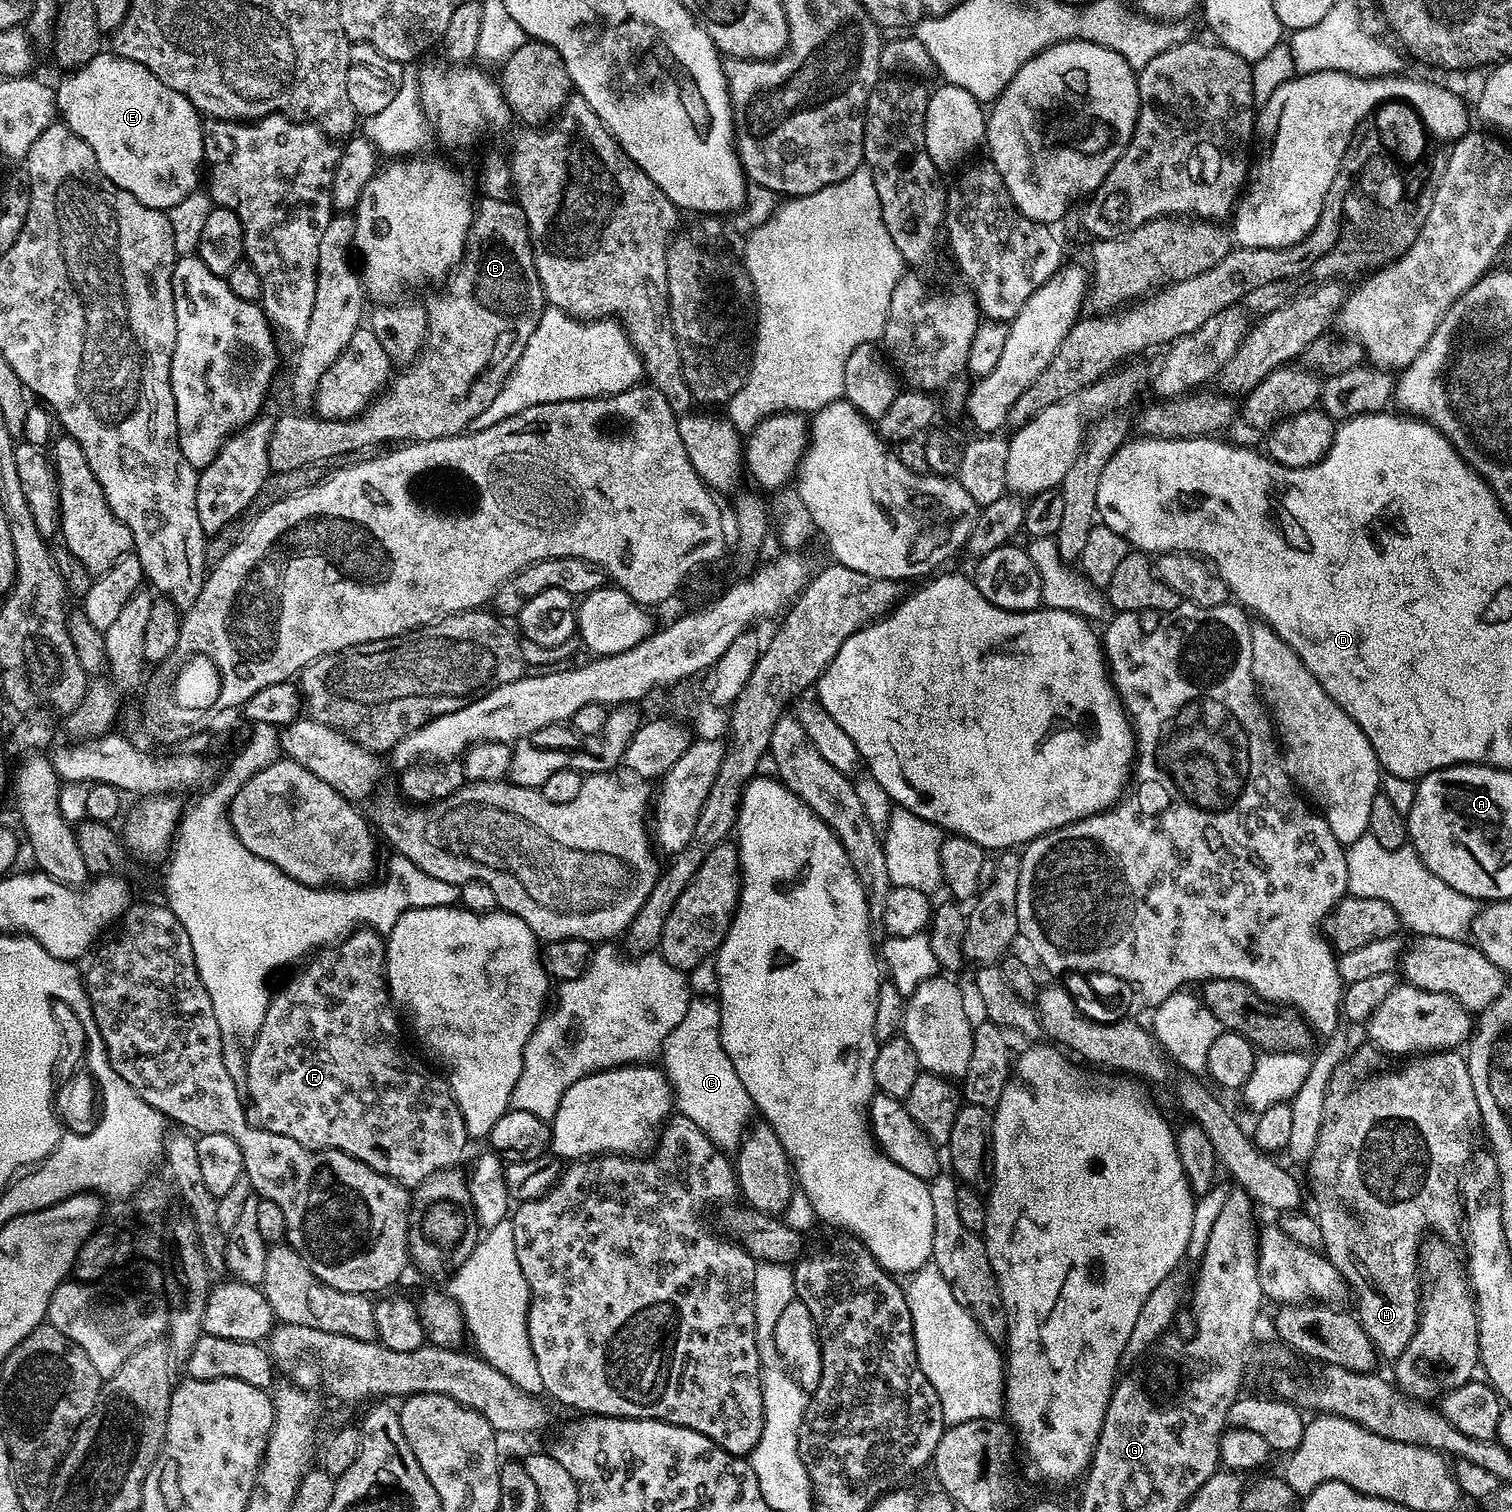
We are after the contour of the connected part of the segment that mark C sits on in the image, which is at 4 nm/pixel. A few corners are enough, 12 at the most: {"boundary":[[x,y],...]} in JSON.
{"boundary":[[692,996],[662,1071],[674,1108],[735,1153],[754,1105],[720,1037],[720,1002]]}

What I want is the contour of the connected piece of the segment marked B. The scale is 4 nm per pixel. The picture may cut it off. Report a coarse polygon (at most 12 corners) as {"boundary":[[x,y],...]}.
{"boundary":[[484,198],[415,360],[348,420],[273,423],[268,467],[459,436],[546,301],[524,211]]}

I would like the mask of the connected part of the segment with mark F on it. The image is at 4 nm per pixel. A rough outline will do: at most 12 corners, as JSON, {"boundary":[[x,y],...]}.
{"boundary":[[361,926],[271,993],[259,1123],[409,1190],[470,1144]]}

